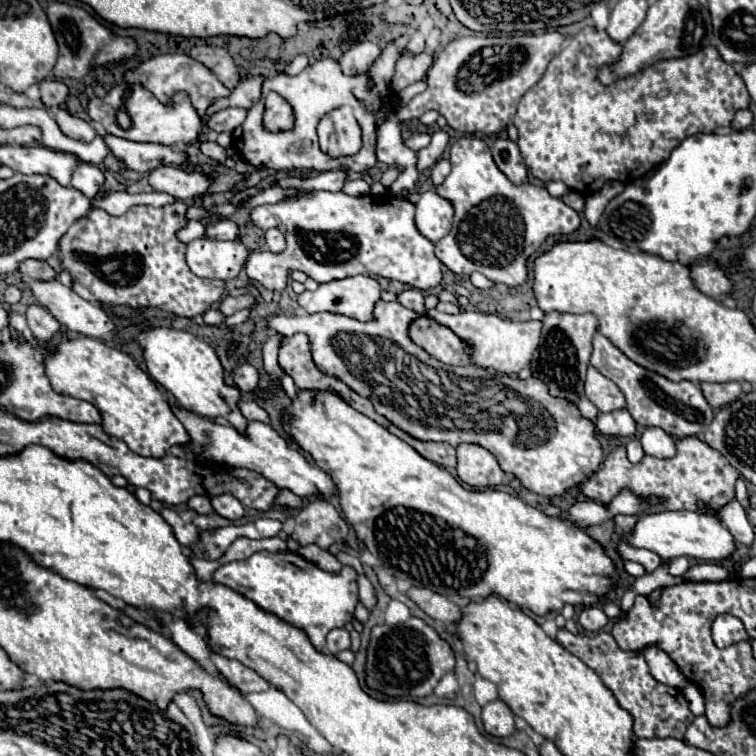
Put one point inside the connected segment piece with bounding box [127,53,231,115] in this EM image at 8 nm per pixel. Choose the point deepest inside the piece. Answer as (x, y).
(165, 74)

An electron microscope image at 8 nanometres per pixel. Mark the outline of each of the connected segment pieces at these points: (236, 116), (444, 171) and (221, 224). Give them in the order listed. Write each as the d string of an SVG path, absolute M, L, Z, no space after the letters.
M227 107L227 109L213 113L205 123L207 123L207 127L221 133L221 131L233 131L235 127L239 127L245 121L245 117L247 117L247 109Z
M439 159L439 161L433 165L433 169L431 169L431 179L433 179L433 183L435 183L435 185L441 185L441 183L445 181L445 177L449 175L449 171L451 171L451 163L449 163L447 159Z
M219 219L211 225L207 225L207 237L221 239L221 241L235 241L235 239L239 239L239 227L229 219Z

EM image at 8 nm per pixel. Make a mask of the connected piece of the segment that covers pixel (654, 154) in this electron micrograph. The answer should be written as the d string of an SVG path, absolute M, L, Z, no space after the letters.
M585 27L551 59L541 81L521 97L513 125L519 131L517 145L521 157L533 177L541 181L559 179L581 195L597 191L609 179L623 183L635 181L667 161L667 155L671 155L671 151L687 137L687 129L689 135L697 135L713 133L717 127L729 127L733 115L739 109L747 109L751 103L737 69L725 63L715 47L705 47L695 55L679 59L663 59L635 75L615 81L613 85L601 85L597 71L603 65L617 63L619 55L621 45L617 45L607 31Z

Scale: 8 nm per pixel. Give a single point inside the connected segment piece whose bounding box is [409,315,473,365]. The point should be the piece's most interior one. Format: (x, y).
(439, 341)

